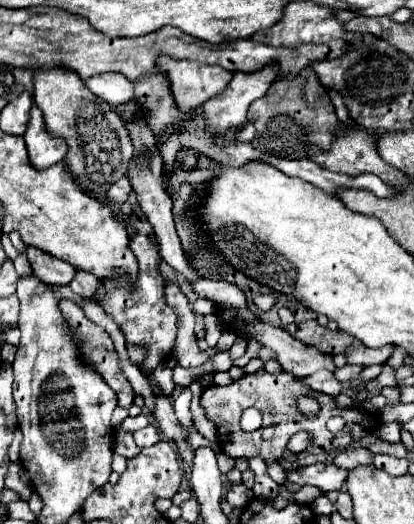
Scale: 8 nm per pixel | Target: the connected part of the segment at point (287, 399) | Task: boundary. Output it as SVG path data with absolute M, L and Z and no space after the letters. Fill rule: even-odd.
M260 369L260 371L256 371L256 373L250 373L250 375L244 375L244 377L240 377L238 381L232 381L232 383L230 383L230 385L226 385L226 387L218 387L218 385L208 385L208 387L204 389L204 393L202 393L202 407L206 409L206 415L208 415L208 419L210 419L210 421L212 421L214 425L216 425L216 429L218 429L218 441L220 441L220 445L222 445L222 451L224 451L226 455L234 457L234 459L236 459L236 457L244 457L244 459L250 459L250 457L254 455L254 453L252 453L252 443L250 443L250 433L242 431L242 427L240 427L240 417L242 417L244 409L248 409L248 407L252 407L252 405L254 405L254 407L260 407L260 409L264 411L264 423L274 423L274 425L276 425L276 433L274 433L274 437L272 437L272 439L268 439L268 441L262 441L262 445L260 445L260 451L258 451L258 455L260 455L260 457L262 457L262 459L264 459L266 463L270 463L270 461L276 461L278 457L286 457L288 461L294 461L294 459L298 459L298 457L304 457L304 455L318 455L318 453L330 453L330 451L345 448L348 446L348 444L352 442L352 437L346 437L346 435L350 433L350 427L348 427L348 425L352 425L352 423L362 423L362 425L364 425L366 429L376 429L376 417L374 417L372 413L366 413L366 411L360 411L360 409L344 409L344 411L340 411L340 409L336 409L336 407L334 407L334 399L332 399L332 397L328 397L328 395L322 395L322 393L316 393L314 389L310 389L310 387L308 387L308 385L304 383L304 379L300 379L300 377L292 377L292 375L290 375L290 373L286 373L286 371L280 371L280 373L272 375L272 373L266 373L264 369ZM300 395L310 395L310 397L314 397L314 399L316 399L316 401L320 403L320 413L318 413L318 415L314 415L314 417L306 417L306 415L300 415L300 413L298 413L298 409L296 409L296 397L300 397ZM334 415L340 415L340 417L344 417L344 419L346 419L346 423L348 423L348 425L346 425L346 427L344 427L344 429L342 429L340 433L336 433L336 435L334 435L334 433L330 433L330 431L326 429L326 421L328 421L330 417L334 417ZM298 431L308 431L308 433L312 435L312 439L310 439L310 445L308 445L308 449L306 449L306 451L302 451L302 453L292 453L292 451L288 451L288 449L286 449L286 441L288 441L288 437L290 437L290 435L294 435L294 433L298 433Z

